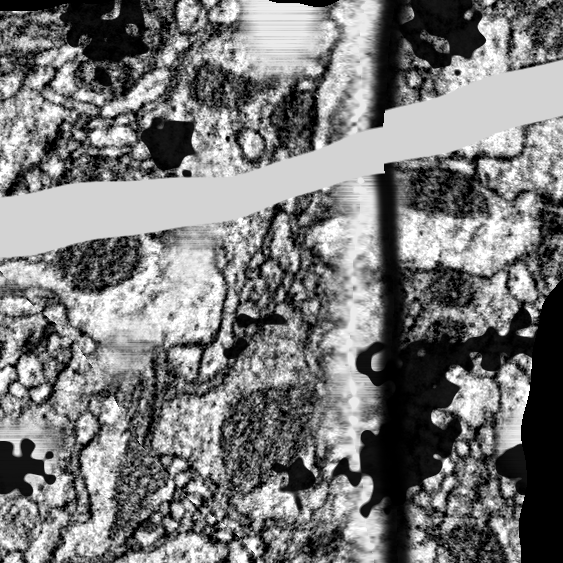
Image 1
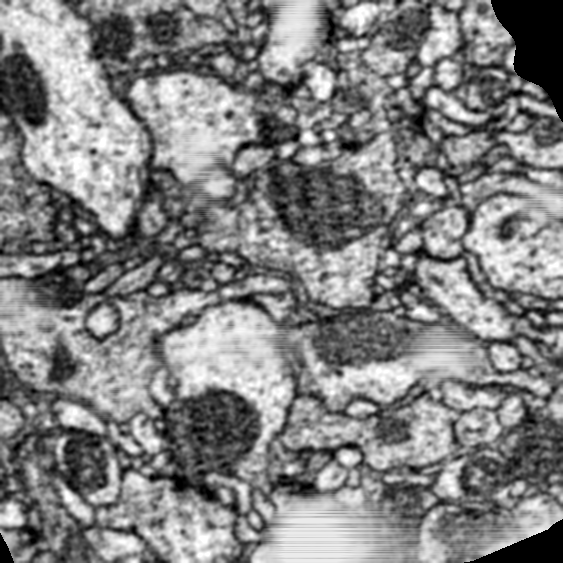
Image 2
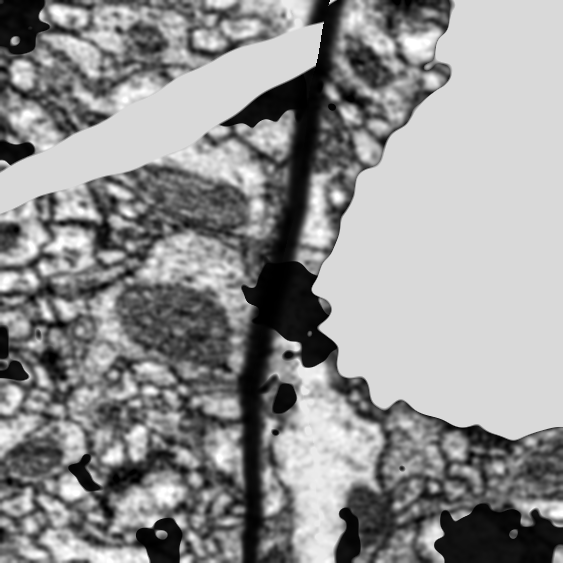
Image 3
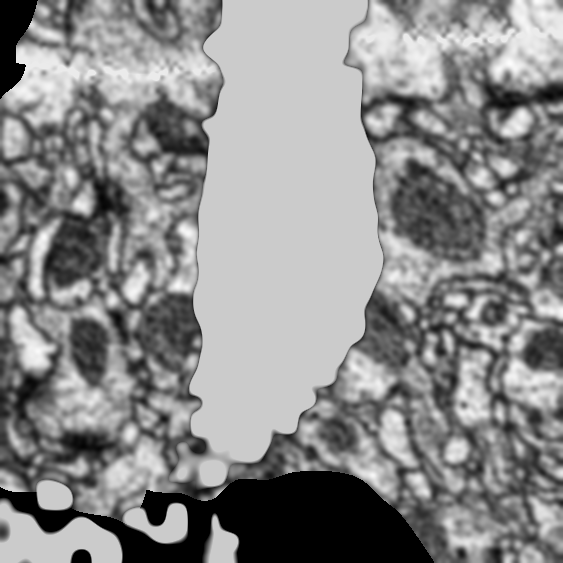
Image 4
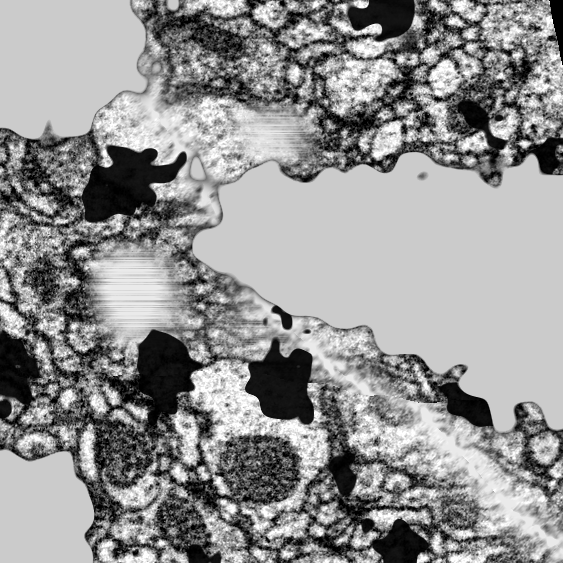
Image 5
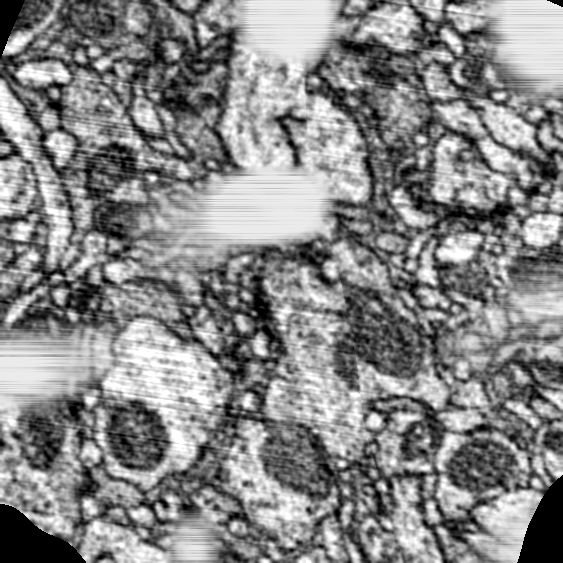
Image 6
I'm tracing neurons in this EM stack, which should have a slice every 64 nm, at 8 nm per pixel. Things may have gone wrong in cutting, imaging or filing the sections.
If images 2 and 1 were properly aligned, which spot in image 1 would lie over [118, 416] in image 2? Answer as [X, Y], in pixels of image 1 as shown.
[143, 119]

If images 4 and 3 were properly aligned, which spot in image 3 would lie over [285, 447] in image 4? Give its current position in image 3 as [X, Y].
[184, 4]

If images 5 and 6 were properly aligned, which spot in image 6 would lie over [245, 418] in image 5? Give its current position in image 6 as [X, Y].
[156, 387]

